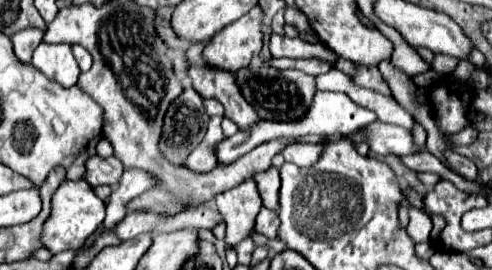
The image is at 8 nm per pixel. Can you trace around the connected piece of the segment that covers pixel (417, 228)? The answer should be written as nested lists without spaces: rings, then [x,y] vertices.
[[[413,206],[413,210],[409,212],[409,226],[407,226],[407,232],[413,234],[413,242],[427,242],[429,240],[429,234],[433,230],[433,224],[431,224],[431,218]]]

